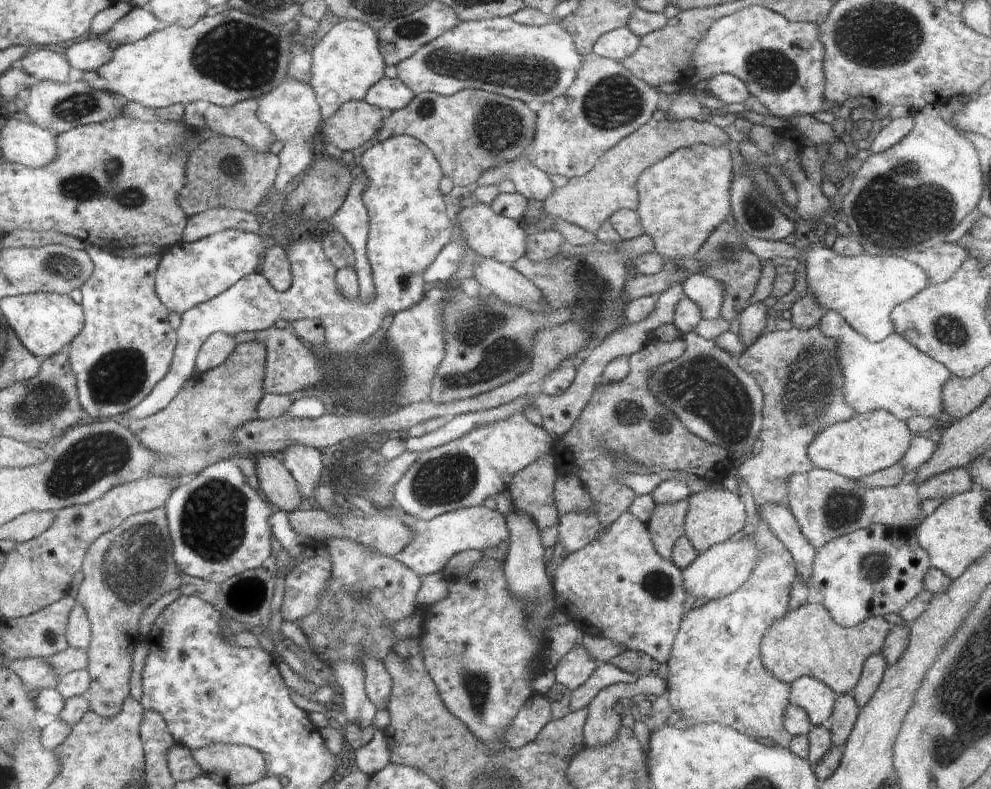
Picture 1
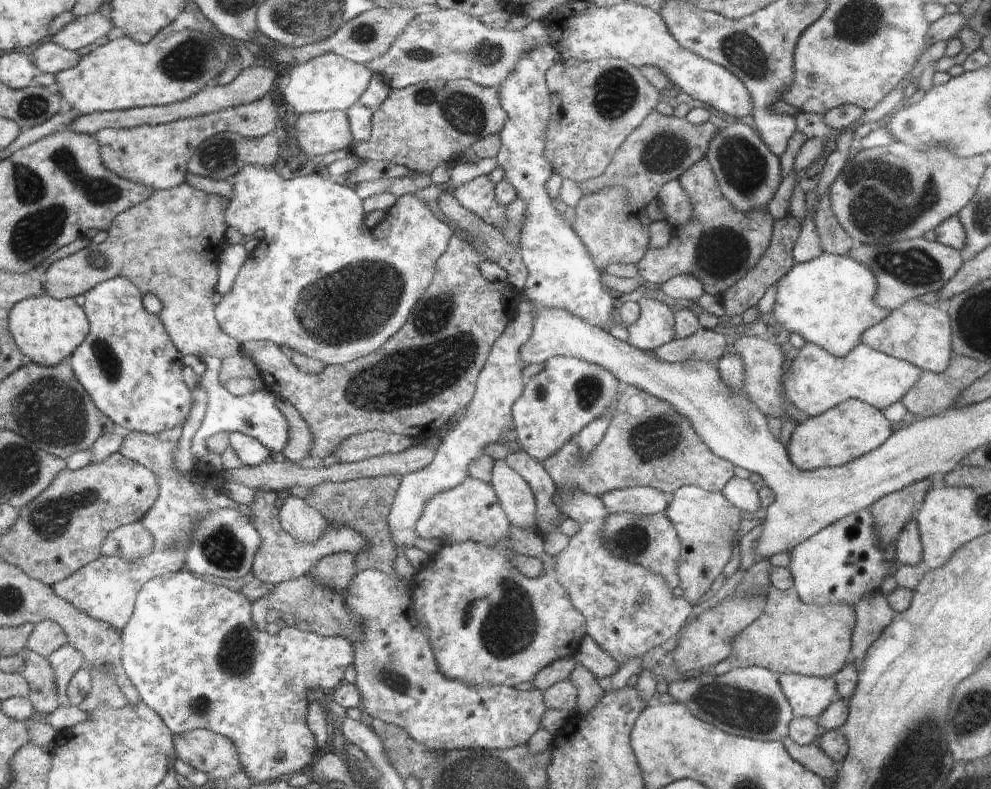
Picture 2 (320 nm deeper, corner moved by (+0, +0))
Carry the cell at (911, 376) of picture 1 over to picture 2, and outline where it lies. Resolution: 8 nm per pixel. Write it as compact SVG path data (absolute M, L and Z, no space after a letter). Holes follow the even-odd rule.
M814 343L804 344L800 352L790 356L794 354L798 356L792 360L790 368L785 368L783 391L806 419L818 416L848 398L858 398L883 411L887 406L899 401L922 372L921 368L908 361L880 354L865 344L858 344L842 358L834 358L828 352L822 352L822 348L814 346Z

